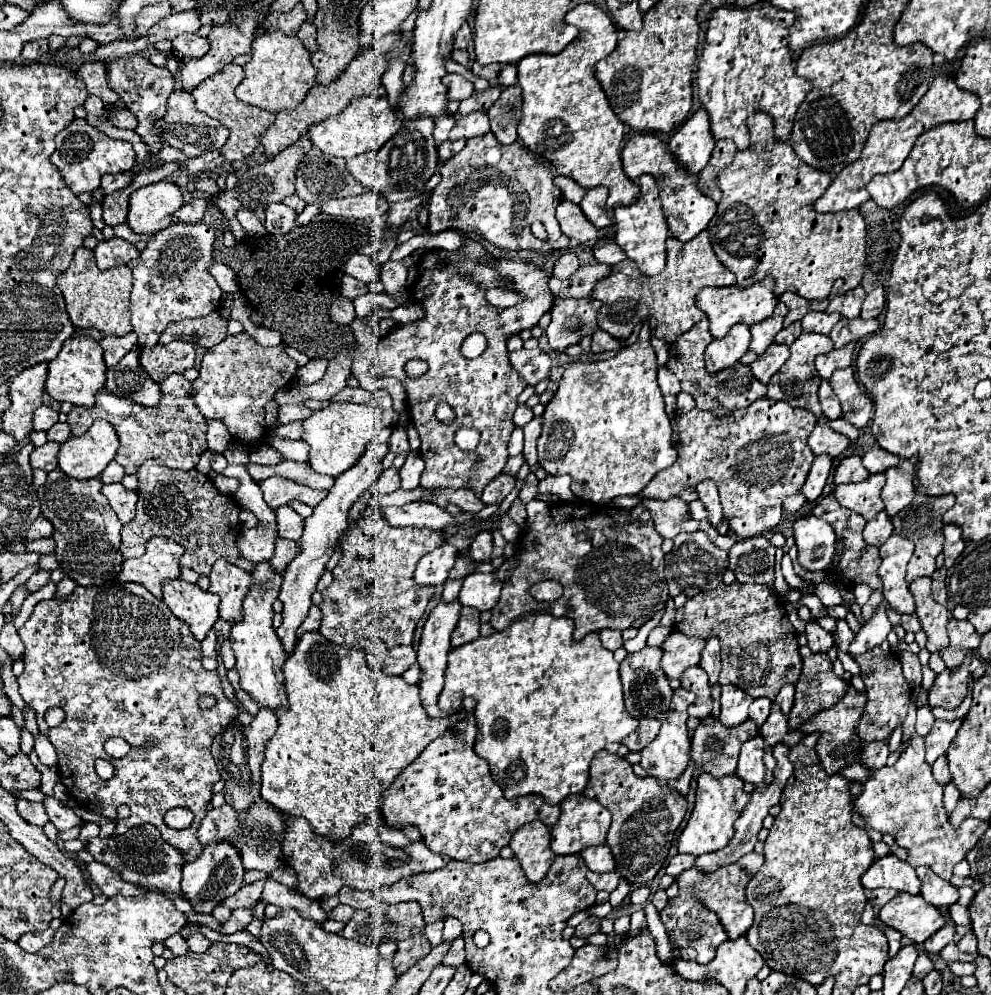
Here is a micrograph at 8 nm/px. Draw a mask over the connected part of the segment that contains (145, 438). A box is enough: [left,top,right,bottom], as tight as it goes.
[68,375,208,473]

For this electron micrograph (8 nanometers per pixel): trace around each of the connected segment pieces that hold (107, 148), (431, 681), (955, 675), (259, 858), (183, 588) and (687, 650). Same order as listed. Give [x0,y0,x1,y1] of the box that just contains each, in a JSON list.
[[52,119,136,195],[418,599,462,717],[928,652,972,709],[198,801,284,875],[162,579,218,639],[662,631,704,679]]

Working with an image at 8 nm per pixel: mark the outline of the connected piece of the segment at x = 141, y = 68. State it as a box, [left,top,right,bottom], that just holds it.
[108,55,174,153]

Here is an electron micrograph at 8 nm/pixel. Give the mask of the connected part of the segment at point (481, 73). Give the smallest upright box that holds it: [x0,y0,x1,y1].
[472,63,502,83]

